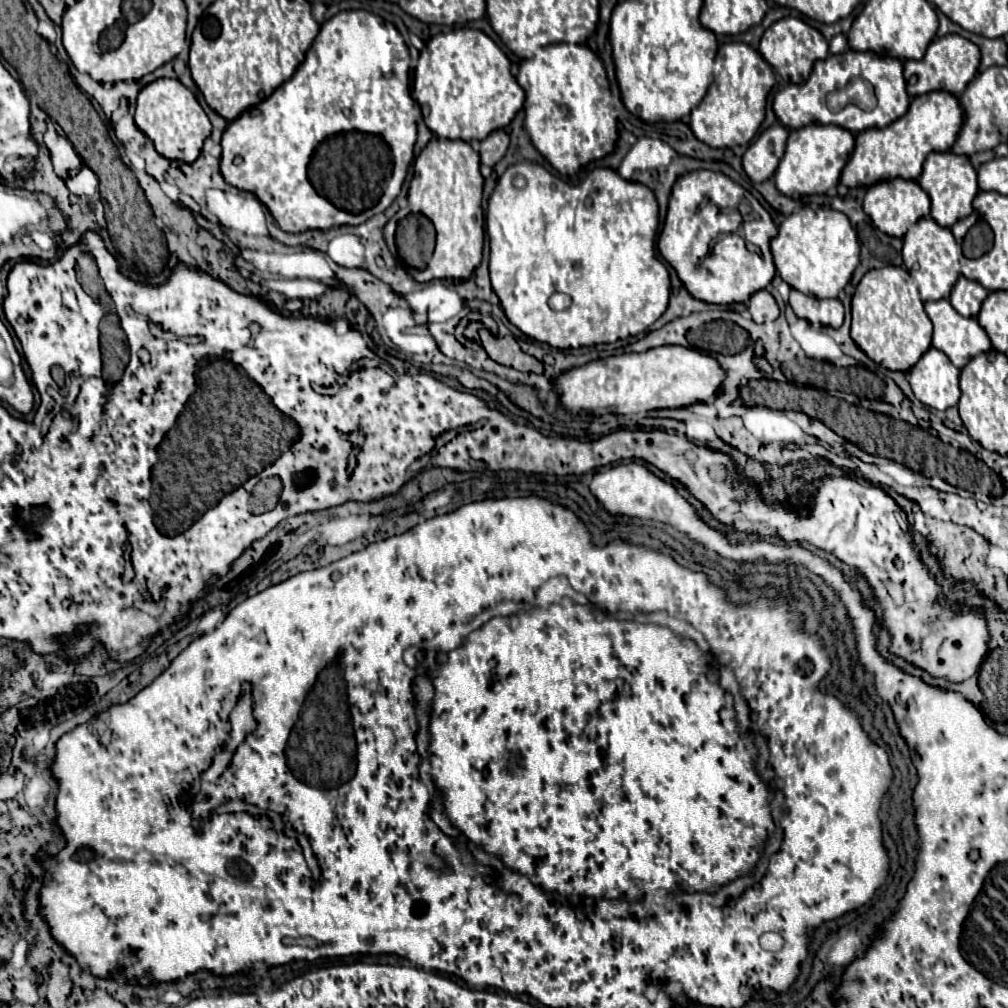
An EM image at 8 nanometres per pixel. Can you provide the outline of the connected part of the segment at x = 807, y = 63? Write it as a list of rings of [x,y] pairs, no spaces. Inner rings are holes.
[[[785,17],[777,23],[773,23],[761,37],[761,45],[759,45],[759,53],[763,55],[763,59],[781,75],[783,81],[787,83],[805,83],[811,69],[813,69],[813,63],[819,61],[819,59],[825,59],[829,55],[829,49],[827,49],[827,41],[825,37],[813,29],[811,25],[803,23],[801,19],[795,19],[795,17]]]

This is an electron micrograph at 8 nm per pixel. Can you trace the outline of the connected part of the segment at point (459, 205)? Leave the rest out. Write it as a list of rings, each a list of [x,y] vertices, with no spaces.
[[[433,137],[414,159],[413,177],[407,195],[409,209],[413,213],[423,213],[437,231],[437,247],[429,265],[423,271],[413,267],[407,269],[415,281],[465,281],[481,265],[485,239],[485,217],[481,205],[483,187],[484,178],[479,173],[479,155],[465,141]]]

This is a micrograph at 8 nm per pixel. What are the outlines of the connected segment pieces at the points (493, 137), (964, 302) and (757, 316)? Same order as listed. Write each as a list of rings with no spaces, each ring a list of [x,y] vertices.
[[[493,131],[487,139],[481,141],[481,149],[479,149],[479,155],[481,155],[481,165],[485,167],[493,167],[495,163],[501,161],[501,157],[505,155],[509,147],[509,137],[505,131]]]
[[[959,277],[959,281],[955,283],[955,287],[951,291],[949,301],[959,315],[977,317],[981,303],[985,301],[987,295],[989,295],[989,291],[983,285],[979,285],[977,281],[969,281],[965,277]]]
[[[767,289],[757,291],[749,301],[747,301],[747,309],[753,317],[755,323],[765,323],[765,321],[775,321],[779,317],[779,307],[773,299],[773,295]]]

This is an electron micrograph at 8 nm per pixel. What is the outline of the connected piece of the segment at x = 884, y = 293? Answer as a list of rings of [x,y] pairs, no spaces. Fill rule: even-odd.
[[[903,267],[871,269],[857,285],[851,301],[851,339],[875,363],[891,371],[909,371],[931,347],[933,325],[923,309],[917,285]]]

